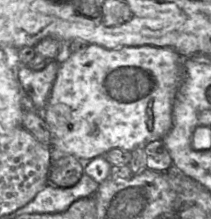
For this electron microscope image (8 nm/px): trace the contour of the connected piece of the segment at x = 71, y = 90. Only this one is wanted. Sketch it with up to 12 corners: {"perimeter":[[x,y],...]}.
{"perimeter":[[87,44],[42,116],[51,162],[162,140],[186,57]]}

